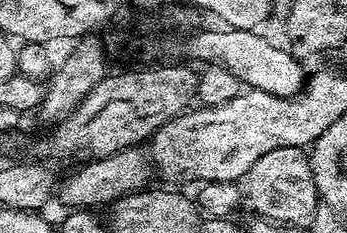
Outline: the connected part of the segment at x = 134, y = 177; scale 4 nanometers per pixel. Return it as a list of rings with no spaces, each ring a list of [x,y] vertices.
[[[139,146],[80,163],[78,167],[76,172],[69,173],[64,180],[62,177],[57,188],[57,200],[59,196],[67,210],[99,210],[102,204],[107,206],[123,196],[142,192],[152,183],[153,168],[148,153]]]

